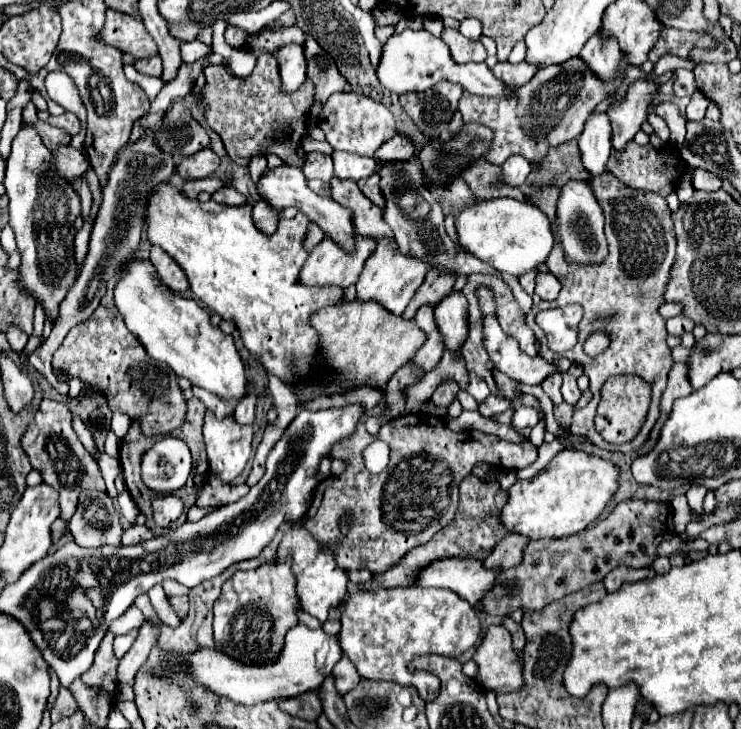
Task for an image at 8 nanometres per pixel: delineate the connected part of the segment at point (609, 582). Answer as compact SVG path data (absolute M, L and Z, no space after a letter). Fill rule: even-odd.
M616 568L602 580L606 592L616 592L624 582L638 582L648 576L648 568Z

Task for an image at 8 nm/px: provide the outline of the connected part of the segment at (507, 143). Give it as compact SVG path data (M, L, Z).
M624 54L620 60L620 78L612 82L612 86L604 86L580 58L570 58L570 62L562 62L560 66L544 66L534 78L518 90L516 98L486 98L468 94L464 90L458 110L464 122L480 122L494 130L494 142L486 160L492 164L504 164L504 160L512 154L522 154L526 160L536 164L542 156L546 156L548 146L558 146L580 136L588 114L608 96L612 96L620 84L624 82L628 62L624 62Z

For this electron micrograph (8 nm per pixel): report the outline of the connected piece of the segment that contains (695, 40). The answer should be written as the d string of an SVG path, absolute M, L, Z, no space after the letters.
M668 28L668 32L662 32L658 44L650 50L650 60L656 62L662 54L672 52L680 58L686 58L690 48L700 46L700 48L712 48L714 40L708 34L696 34L696 32L672 32L672 28Z

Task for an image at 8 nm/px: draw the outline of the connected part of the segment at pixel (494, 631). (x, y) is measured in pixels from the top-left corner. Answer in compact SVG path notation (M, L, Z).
M490 626L474 654L478 664L478 682L496 692L516 692L524 686L522 660L512 648L512 636L504 626Z

